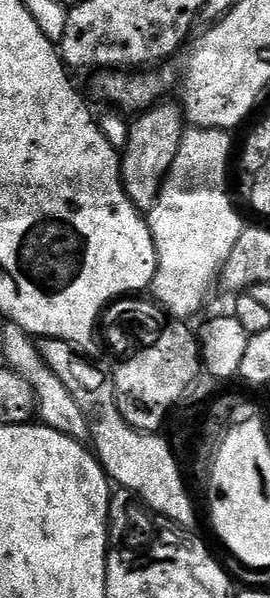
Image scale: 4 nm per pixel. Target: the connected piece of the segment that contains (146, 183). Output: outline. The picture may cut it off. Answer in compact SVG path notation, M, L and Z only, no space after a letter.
M160 100L154 106L142 111L136 122L130 123L127 144L121 150L123 187L129 200L141 212L149 212L161 192L169 168L181 148L185 133L185 115L178 101Z

